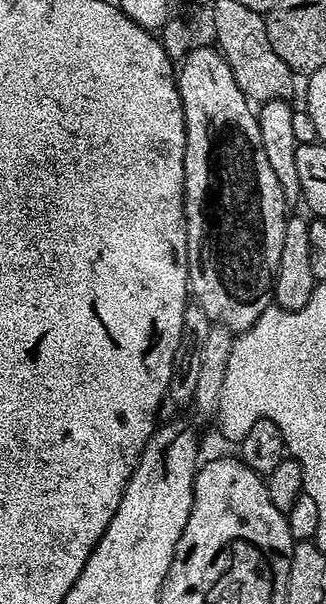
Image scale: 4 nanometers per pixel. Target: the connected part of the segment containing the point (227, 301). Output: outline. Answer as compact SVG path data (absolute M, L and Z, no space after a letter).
M195 45L176 70L176 81L186 121L186 151L182 159L184 160L184 201L186 204L186 267L190 273L188 290L193 301L204 310L211 323L224 326L231 332L245 332L256 324L256 320L260 320L260 312L264 312L272 305L274 277L280 264L280 248L284 248L284 228L288 217L288 211L286 211L288 203L280 188L280 180L276 180L276 175L268 164L268 156L264 156L264 144L260 140L257 113L252 109L250 99L244 96L244 92L240 92L236 80L232 76L232 68L226 59L213 45L210 46Z

